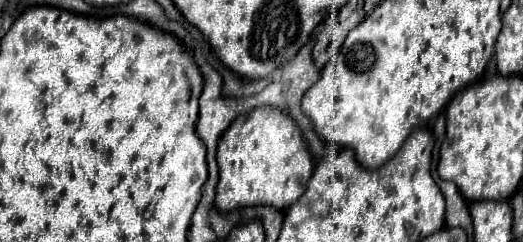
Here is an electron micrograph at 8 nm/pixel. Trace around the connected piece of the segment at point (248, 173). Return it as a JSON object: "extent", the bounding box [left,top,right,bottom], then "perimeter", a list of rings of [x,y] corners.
{"extent":[214,107,314,213],"perimeter":[[[258,107],[234,119],[218,141],[218,167],[220,179],[214,205],[220,213],[256,205],[286,211],[302,191],[306,191],[306,183],[314,169],[296,123],[280,109],[272,107]]]}

